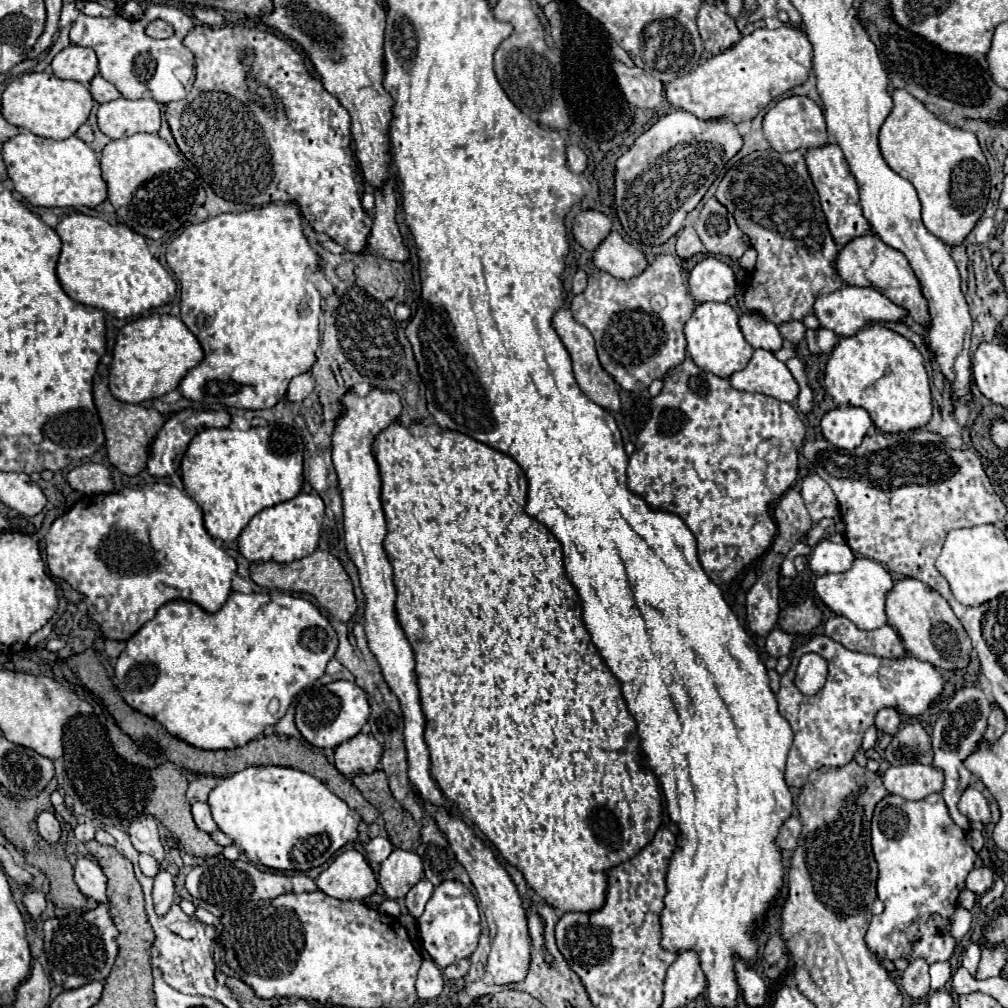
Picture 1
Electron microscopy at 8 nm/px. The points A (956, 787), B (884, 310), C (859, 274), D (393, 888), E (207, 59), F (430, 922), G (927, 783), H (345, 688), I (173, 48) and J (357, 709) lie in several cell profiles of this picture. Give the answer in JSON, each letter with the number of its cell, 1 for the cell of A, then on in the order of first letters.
{"A":1,"B":2,"C":3,"D":4,"E":5,"F":6,"G":7,"H":8,"I":9,"J":8}

